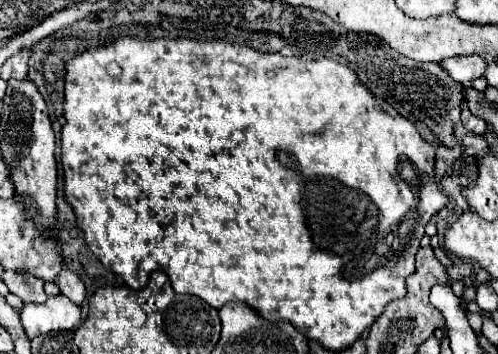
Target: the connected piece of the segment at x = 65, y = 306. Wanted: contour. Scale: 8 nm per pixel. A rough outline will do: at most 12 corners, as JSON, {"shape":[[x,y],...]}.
{"shape":[[58,293],[28,303],[20,321],[28,337],[82,323],[80,305]]}

